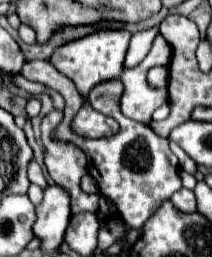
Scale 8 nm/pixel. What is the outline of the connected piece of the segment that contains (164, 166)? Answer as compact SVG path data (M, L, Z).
M42 60L26 62L22 68L22 76L32 82L44 82L44 86L62 94L62 98L66 100L64 118L52 134L54 140L74 144L88 156L88 174L92 178L96 178L100 192L106 194L118 206L120 216L132 228L140 228L156 212L156 208L162 204L162 200L170 198L174 192L178 192L182 188L180 176L178 176L178 158L170 152L168 140L160 138L150 126L134 122L130 118L126 118L124 114L120 114L118 96L122 94L122 82L118 78L104 80L104 82L96 84L90 90L90 94L84 98L84 102L88 100L88 104L94 110L112 116L120 124L118 134L108 136L108 138L100 138L100 140L82 140L80 136L74 136L74 132L70 132L70 120L74 118L74 114L82 106L82 96L70 96L70 98L66 96L66 92L76 92L74 82L68 80L66 76L62 76L50 62L42 62Z

